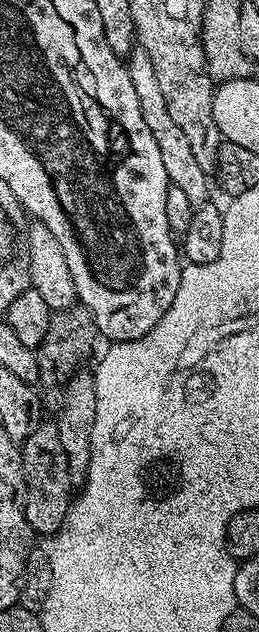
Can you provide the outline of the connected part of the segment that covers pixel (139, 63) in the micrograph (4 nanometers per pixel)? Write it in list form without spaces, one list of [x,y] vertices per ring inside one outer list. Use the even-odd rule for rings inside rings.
[[[137,46],[127,53],[126,63],[130,78],[134,82],[134,94],[138,94],[138,106],[142,110],[142,118],[146,118],[146,126],[150,134],[154,134],[154,142],[158,142],[158,154],[162,154],[162,166],[166,166],[169,185],[182,190],[189,204],[199,206],[205,203],[209,199],[209,173],[204,172],[202,166],[198,166],[198,161],[190,150],[186,134],[182,134],[182,129],[175,124],[170,110],[166,110],[166,101],[162,98],[162,89],[158,86],[158,78],[154,65],[150,62],[150,54],[146,54],[144,48]]]

